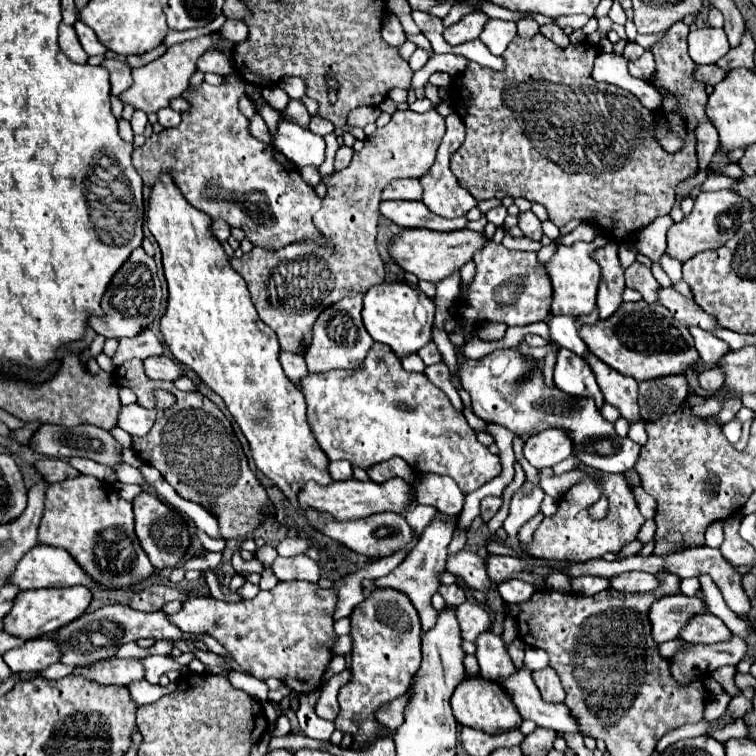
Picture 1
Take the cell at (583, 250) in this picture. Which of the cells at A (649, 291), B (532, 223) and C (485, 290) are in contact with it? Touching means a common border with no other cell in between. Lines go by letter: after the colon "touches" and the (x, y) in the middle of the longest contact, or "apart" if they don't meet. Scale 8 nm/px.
A: apart
B: apart
C: touches (551, 284)

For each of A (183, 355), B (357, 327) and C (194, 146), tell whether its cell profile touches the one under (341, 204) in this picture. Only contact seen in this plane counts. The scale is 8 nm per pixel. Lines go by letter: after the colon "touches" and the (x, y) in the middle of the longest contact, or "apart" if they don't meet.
A: touches (253, 304)
B: touches (322, 310)
C: touches (301, 241)

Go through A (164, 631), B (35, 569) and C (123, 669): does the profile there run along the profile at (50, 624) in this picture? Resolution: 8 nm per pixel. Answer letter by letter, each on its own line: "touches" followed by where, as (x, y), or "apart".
A: touches (71, 621)
B: touches (57, 587)
C: apart

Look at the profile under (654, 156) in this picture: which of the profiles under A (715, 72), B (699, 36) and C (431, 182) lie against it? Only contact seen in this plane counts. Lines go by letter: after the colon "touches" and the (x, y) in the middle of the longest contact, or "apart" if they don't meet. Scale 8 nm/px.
A: touches (695, 79)
B: touches (689, 53)
C: touches (453, 154)

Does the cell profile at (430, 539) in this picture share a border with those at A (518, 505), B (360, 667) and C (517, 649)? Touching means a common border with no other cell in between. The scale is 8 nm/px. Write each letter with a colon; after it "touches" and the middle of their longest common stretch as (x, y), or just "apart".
A: apart
B: touches (409, 600)
C: apart

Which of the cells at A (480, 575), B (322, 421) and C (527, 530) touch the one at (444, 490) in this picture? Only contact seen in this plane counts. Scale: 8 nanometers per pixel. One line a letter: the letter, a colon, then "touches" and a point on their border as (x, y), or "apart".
A: apart
B: touches (447, 476)
C: apart

